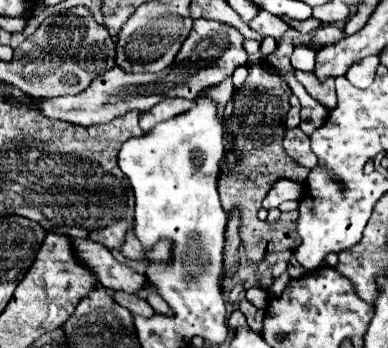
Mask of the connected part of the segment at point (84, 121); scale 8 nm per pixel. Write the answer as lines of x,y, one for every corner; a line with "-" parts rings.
197,19
169,71
125,73
123,69
119,69
115,65
101,77
93,79
93,83
75,97
35,99
35,103
41,107
43,115
47,115
47,117
67,119
69,123
79,123
79,125
89,127
95,123
107,123
113,117
127,113
129,109
147,111
167,97
183,97
183,99
191,97
193,99
195,93
199,93
201,89
221,83
227,75
231,75
235,71
235,67
247,65
249,55
243,47
243,41
245,41
243,35
237,29
231,29
231,25
223,25
219,21

